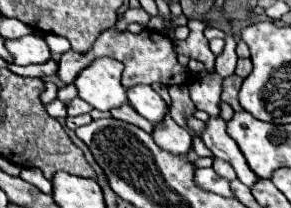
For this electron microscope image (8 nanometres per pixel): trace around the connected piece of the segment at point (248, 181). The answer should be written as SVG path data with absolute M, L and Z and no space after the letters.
M211 117L207 121L207 129L201 133L201 139L213 151L215 157L233 165L237 179L243 185L253 187L259 181L259 177L247 167L247 159L241 155L235 139L231 139L231 135L227 135L227 121L223 121L221 117Z

